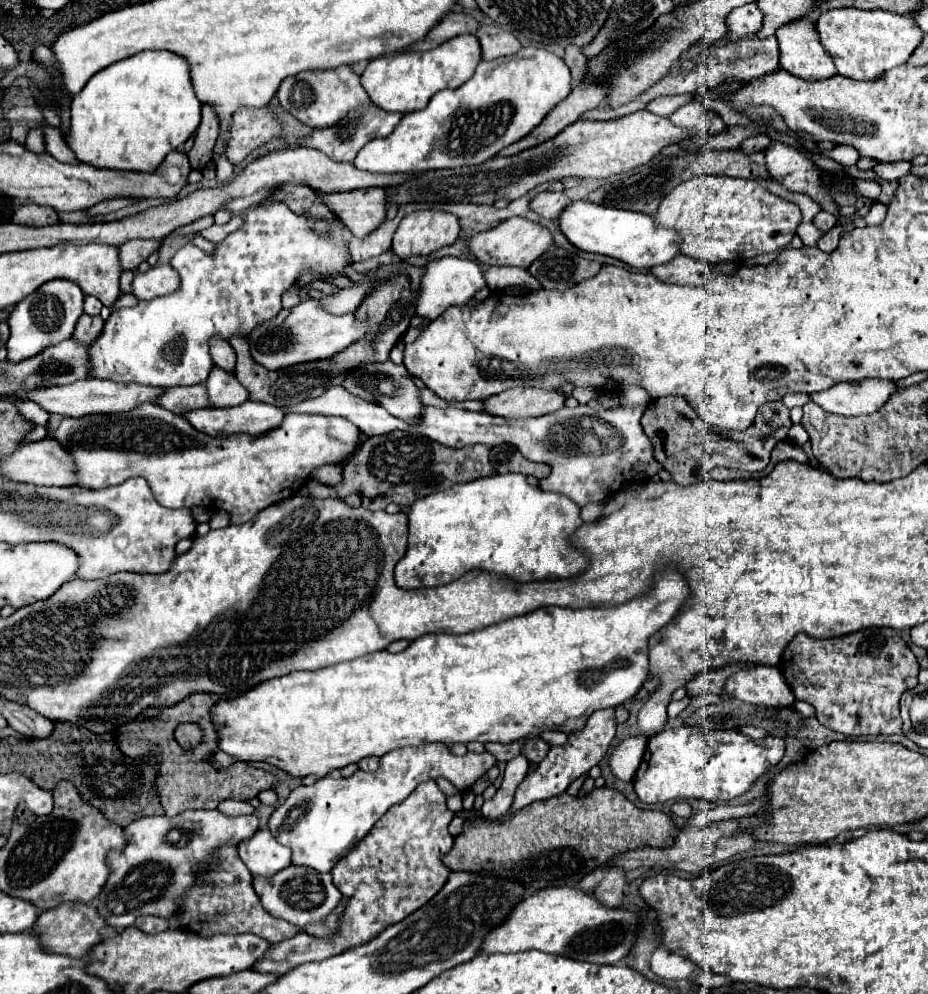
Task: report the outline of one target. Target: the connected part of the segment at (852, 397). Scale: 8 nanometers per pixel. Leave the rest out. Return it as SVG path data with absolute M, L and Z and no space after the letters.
M866 378L838 383L834 385L834 389L810 395L810 401L814 401L826 413L854 417L878 411L894 391L896 387L892 381Z

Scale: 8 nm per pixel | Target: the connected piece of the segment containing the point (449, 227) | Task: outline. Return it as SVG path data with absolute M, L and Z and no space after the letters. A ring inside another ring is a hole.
M416 211L406 215L392 241L392 251L400 259L420 255L426 257L440 247L452 245L460 237L458 217L442 211Z

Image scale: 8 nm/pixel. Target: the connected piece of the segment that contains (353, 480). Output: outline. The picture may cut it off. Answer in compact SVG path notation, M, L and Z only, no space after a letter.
M394 431L378 437L368 437L358 453L344 465L344 479L336 485L342 501L352 507L382 511L388 503L412 505L416 499L448 489L456 481L472 481L476 477L492 475L494 469L488 459L486 445L468 445L464 449L442 447L416 433Z

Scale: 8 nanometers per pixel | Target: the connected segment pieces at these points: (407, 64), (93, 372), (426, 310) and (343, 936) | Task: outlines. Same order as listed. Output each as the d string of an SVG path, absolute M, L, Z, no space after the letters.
M472 33L452 37L450 41L422 53L396 53L372 59L362 73L362 87L366 89L370 101L386 111L410 113L424 109L430 97L442 89L454 89L466 83L472 75L476 65L480 63L480 45Z
M268 203L268 205L260 205L260 207L252 207L246 211L246 221L244 225L234 231L232 235L228 235L222 243L216 245L216 251L214 255L206 255L204 251L200 251L196 245L192 243L186 243L170 261L170 265L180 273L180 279L182 279L182 285L176 293L172 295L164 295L164 297L158 297L158 299L150 299L150 301L140 301L136 307L122 307L122 309L116 309L112 311L112 315L108 317L108 321L104 323L104 329L102 329L102 335L98 335L98 339L90 345L90 377L96 377L96 379L110 379L110 381L120 381L120 383L142 383L142 385L156 385L156 387L176 387L176 385L196 385L196 383L204 383L210 369L214 367L214 361L210 357L210 351L208 351L208 339L212 335L220 335L222 339L230 339L232 333L240 331L244 337L260 323L272 319L278 311L280 311L280 297L284 291L288 291L294 283L296 283L296 277L302 269L312 269L320 275L326 275L330 269L342 273L342 269L346 267L346 261L348 261L348 233L342 229L340 223L334 223L334 225L328 225L326 221L308 221L306 217L302 215L296 215L292 213L284 203Z
M442 257L428 261L424 267L424 275L420 281L420 295L416 301L416 313L422 319L436 319L440 317L448 305L466 305L476 291L486 287L484 273L480 271L480 265L466 257Z
M434 781L418 785L402 805L394 805L394 809L390 809L390 813L386 813L386 817L382 817L382 821L378 821L362 841L358 841L356 849L334 865L334 885L348 899L340 919L340 931L332 939L298 933L292 939L274 943L274 949L258 961L258 971L282 975L302 963L334 957L350 947L370 941L388 925L406 919L428 903L450 875L450 869L442 863L442 855L452 849L454 837L448 833L452 817L454 813L446 807L446 795Z

